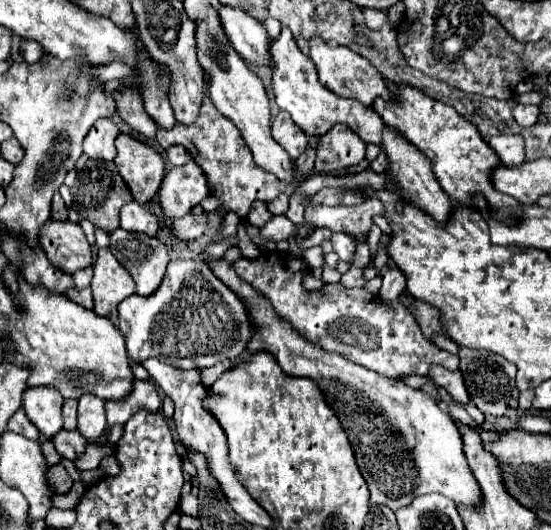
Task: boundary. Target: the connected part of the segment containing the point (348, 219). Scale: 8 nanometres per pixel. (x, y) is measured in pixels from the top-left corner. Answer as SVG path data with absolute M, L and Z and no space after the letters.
M312 196L306 198L304 218L306 218L306 224L308 226L312 226L312 228L328 228L332 232L344 232L344 234L352 236L354 242L356 242L356 254L354 254L354 258L350 262L350 270L340 280L348 288L354 288L354 286L362 286L364 284L362 272L364 272L364 268L366 268L370 260L368 235L373 225L372 218L374 214L382 214L382 206L380 206L380 200L378 198L366 198L364 204L360 204L360 206L334 206L334 208L332 206L316 206L316 204L312 204Z

